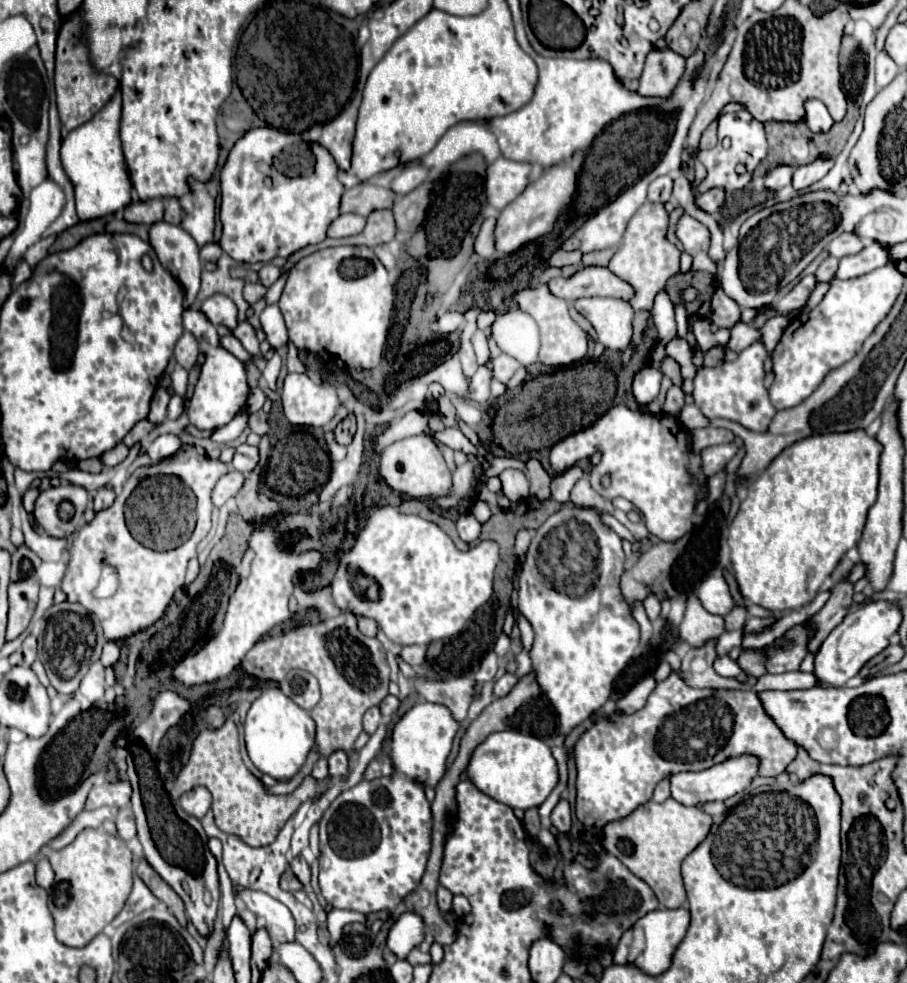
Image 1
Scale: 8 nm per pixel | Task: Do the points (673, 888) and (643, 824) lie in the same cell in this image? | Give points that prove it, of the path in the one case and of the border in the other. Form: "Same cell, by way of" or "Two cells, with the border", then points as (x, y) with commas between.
Same cell, by way of (669, 855)

